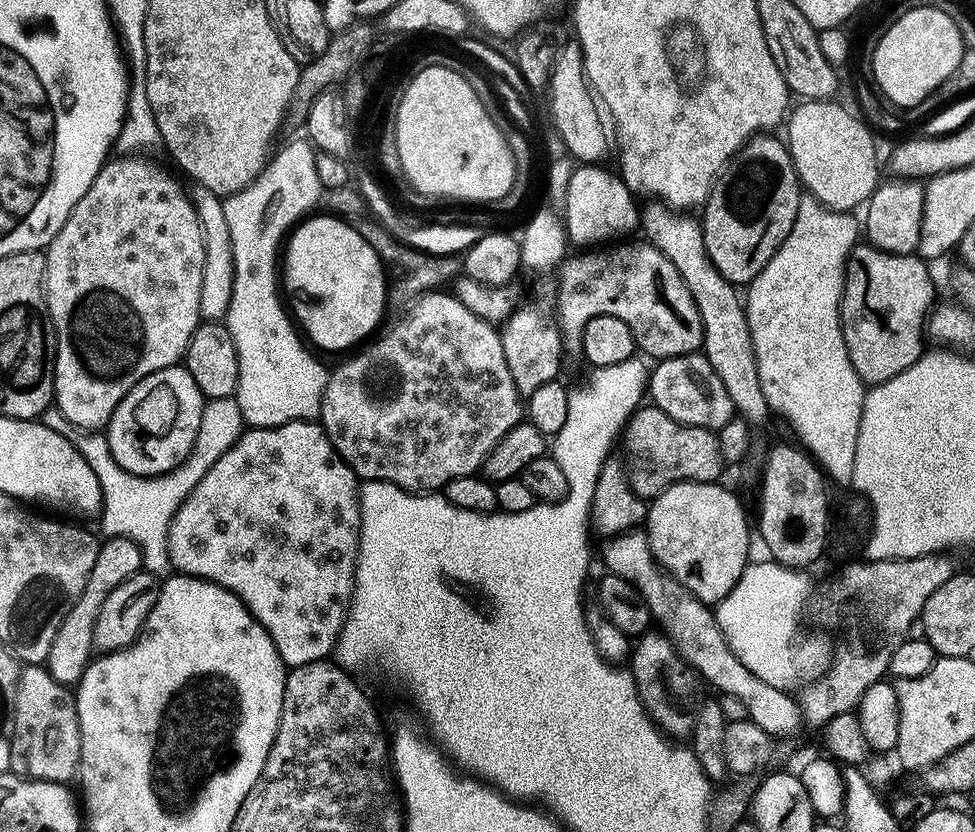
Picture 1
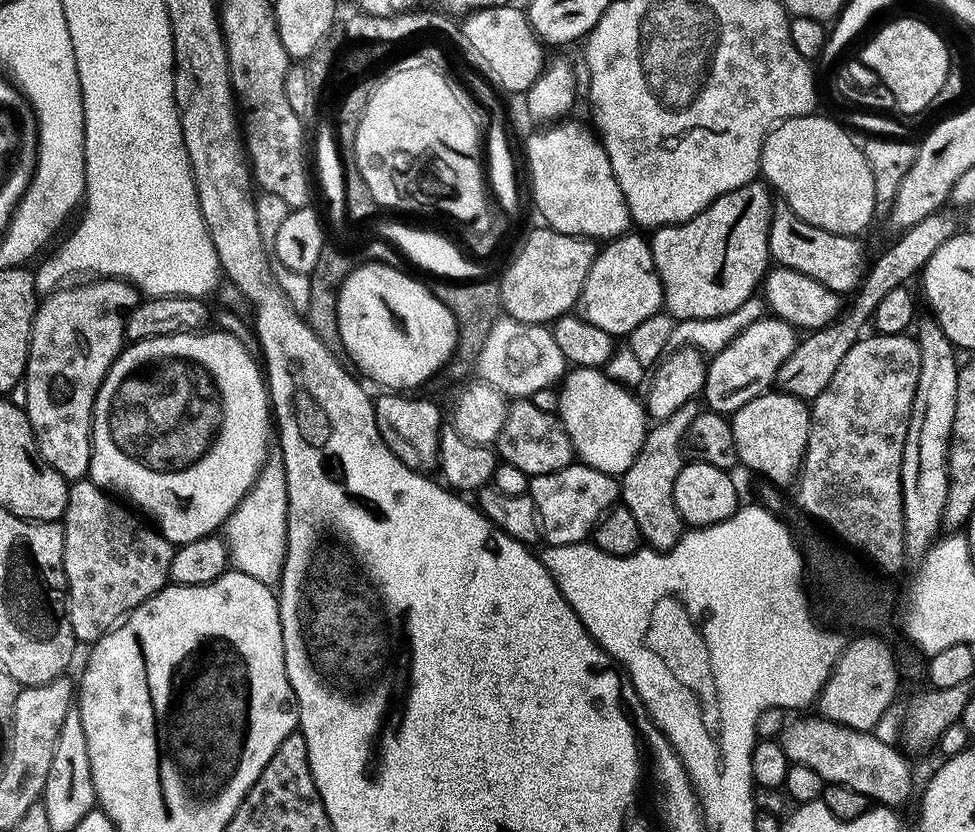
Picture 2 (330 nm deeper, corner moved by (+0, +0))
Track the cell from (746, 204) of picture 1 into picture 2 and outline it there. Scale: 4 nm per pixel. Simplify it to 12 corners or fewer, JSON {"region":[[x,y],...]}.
{"region":[[751,180],[651,233],[674,321],[725,316],[770,268]]}

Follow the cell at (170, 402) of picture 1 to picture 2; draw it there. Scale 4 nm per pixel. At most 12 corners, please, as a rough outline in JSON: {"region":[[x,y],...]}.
{"region":[[223,330],[131,341],[88,476],[181,546],[270,455],[265,373]]}

